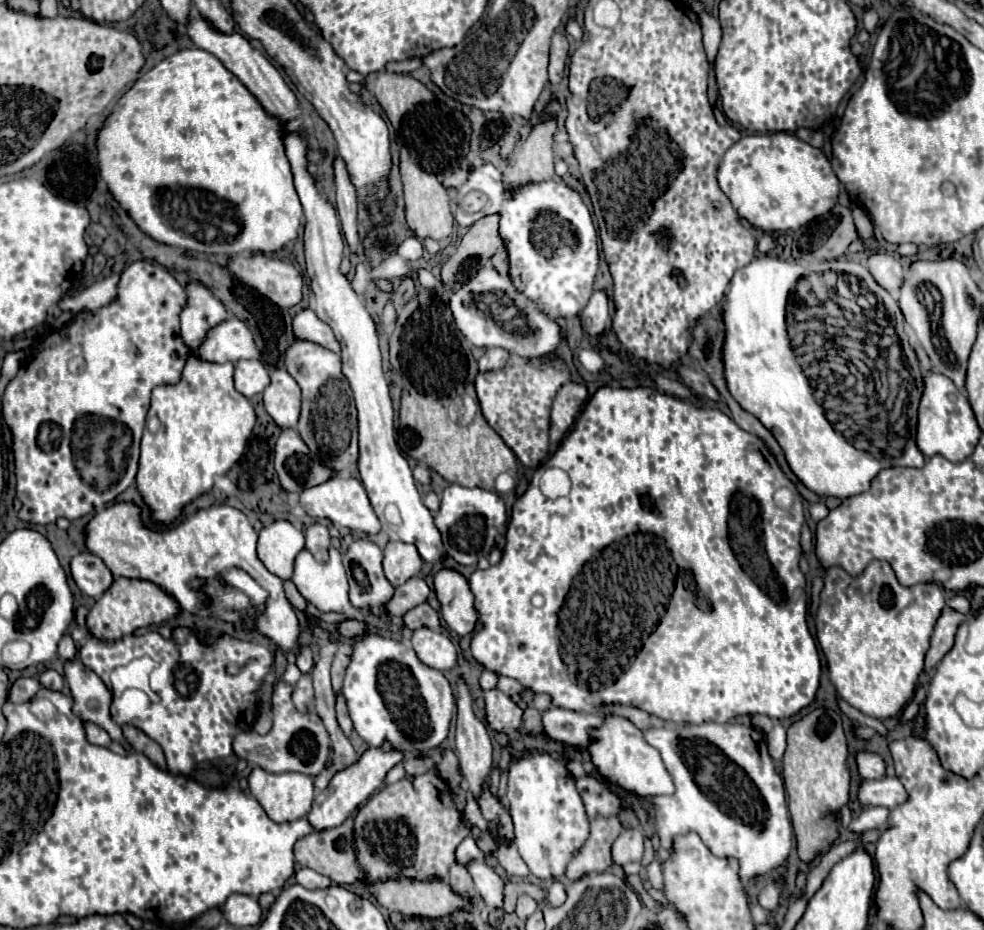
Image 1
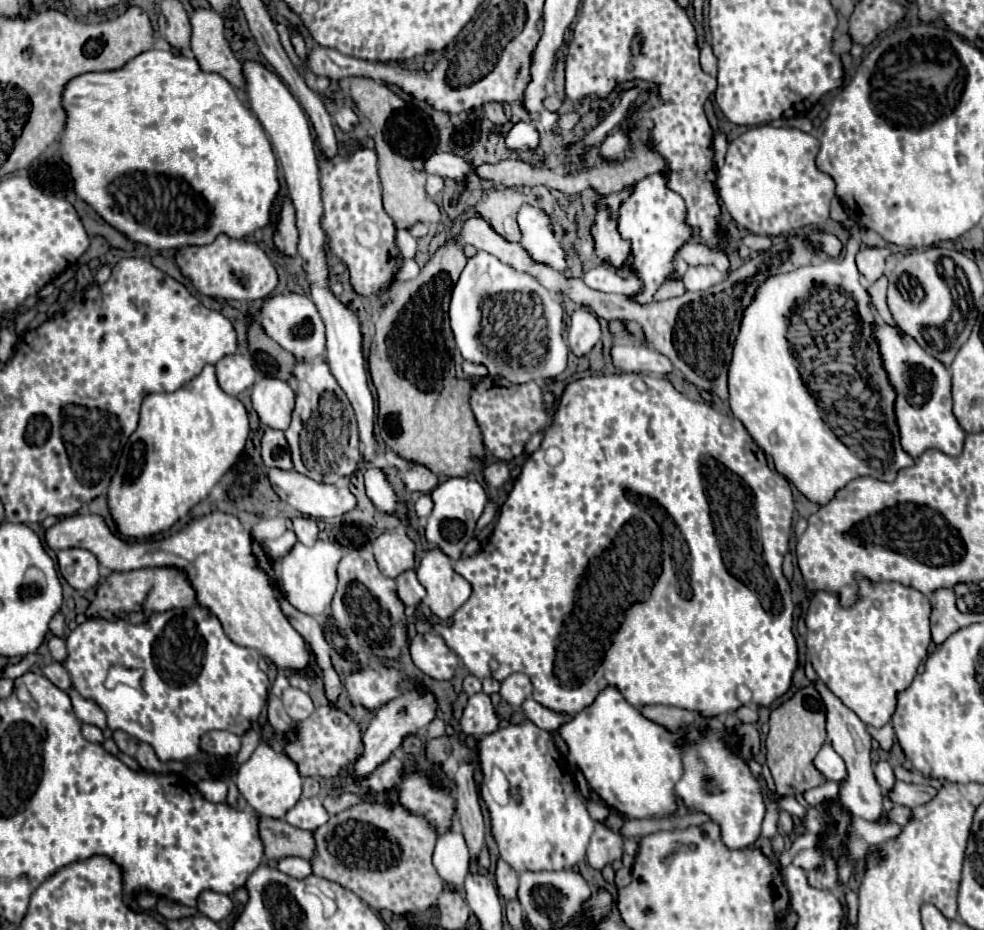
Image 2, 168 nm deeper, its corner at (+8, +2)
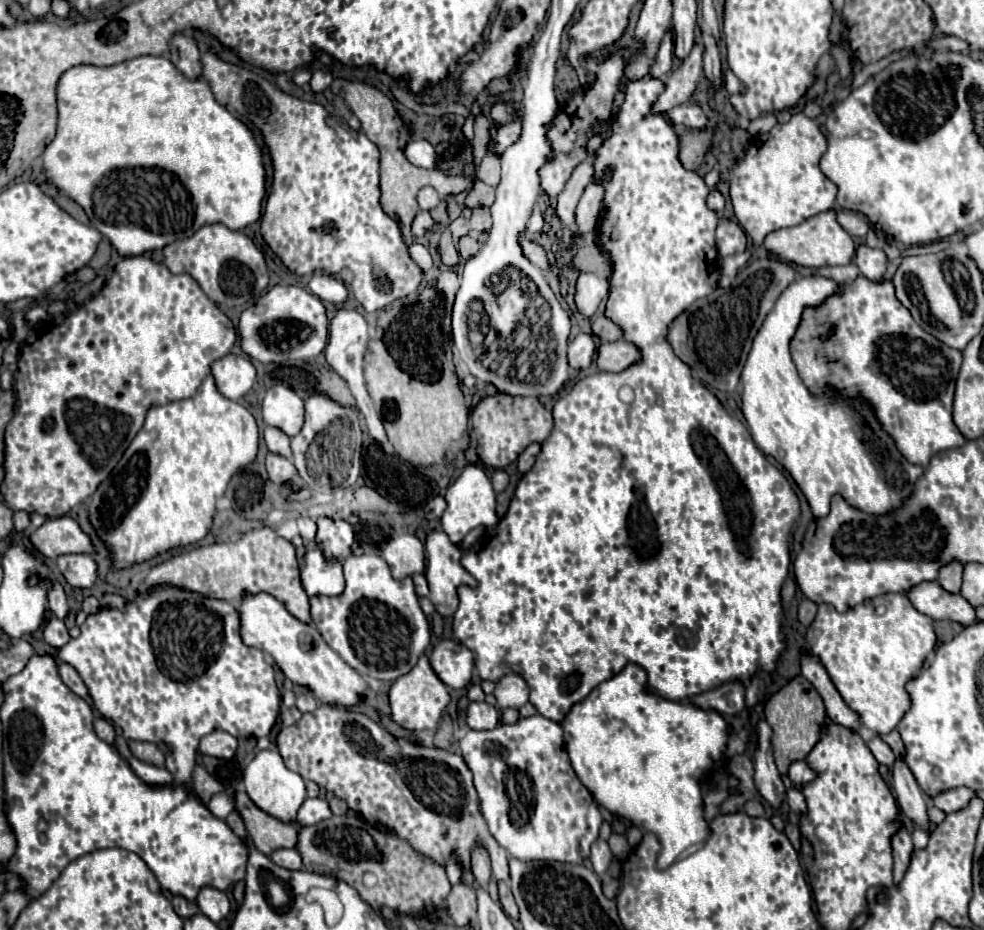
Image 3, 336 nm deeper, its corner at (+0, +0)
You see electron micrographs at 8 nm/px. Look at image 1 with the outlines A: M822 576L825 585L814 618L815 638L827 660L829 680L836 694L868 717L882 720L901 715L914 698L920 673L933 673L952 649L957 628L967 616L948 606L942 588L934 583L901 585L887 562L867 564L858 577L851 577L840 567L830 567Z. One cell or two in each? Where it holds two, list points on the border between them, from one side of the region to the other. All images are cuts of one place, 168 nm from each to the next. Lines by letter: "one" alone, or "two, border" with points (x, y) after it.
A: two, border (946, 604), (936, 618), (936, 623), (930, 635), (929, 647), (923, 661), (924, 670)

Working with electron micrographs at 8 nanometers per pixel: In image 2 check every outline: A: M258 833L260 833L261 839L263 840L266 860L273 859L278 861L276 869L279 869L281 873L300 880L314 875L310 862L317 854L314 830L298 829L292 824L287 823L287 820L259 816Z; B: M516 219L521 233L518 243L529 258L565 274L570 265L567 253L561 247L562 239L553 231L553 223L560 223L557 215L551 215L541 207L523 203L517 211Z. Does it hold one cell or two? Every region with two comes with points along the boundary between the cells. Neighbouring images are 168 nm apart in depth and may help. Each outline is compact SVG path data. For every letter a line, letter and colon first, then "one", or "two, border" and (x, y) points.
A: two, border (278, 862), (284, 856), (298, 856), (309, 862)
B: one

